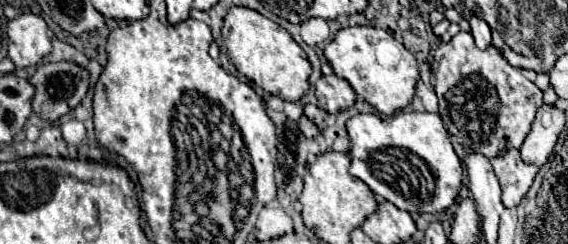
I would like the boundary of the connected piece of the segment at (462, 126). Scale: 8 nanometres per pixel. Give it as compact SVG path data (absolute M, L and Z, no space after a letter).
M457 33L449 43L441 43L433 53L431 65L431 83L439 97L439 115L445 127L451 129L455 137L463 143L463 147L483 153L485 157L495 157L509 147L521 147L525 135L531 131L537 109L543 105L541 89L529 81L519 67L513 67L503 55L501 49L489 45L487 49L477 49L471 33Z

